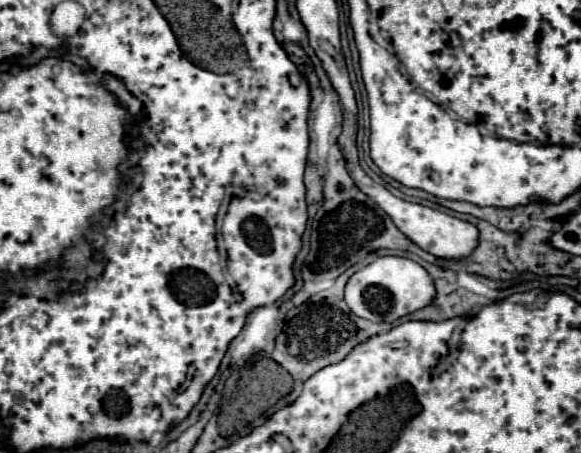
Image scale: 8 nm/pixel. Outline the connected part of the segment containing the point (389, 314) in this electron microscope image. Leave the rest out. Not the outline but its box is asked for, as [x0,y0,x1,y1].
[345,256,435,322]

